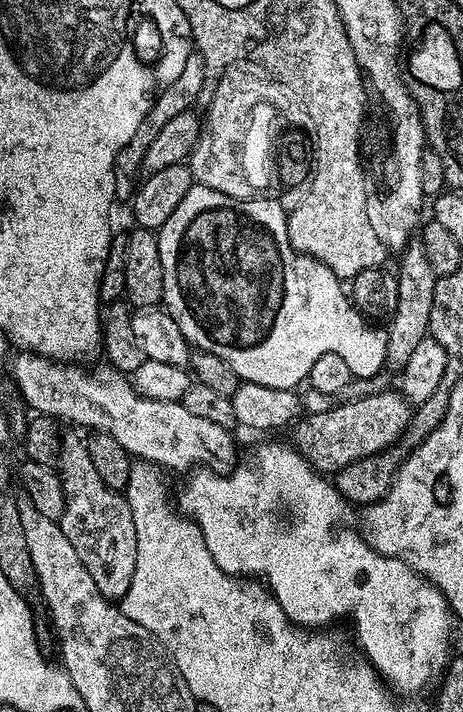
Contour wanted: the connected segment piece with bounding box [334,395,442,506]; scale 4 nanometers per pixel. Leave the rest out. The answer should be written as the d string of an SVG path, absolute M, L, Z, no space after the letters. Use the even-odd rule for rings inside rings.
M434 395L425 404L419 405L415 411L416 413L413 414L412 421L409 424L407 421L399 442L393 444L387 452L380 452L377 456L368 456L367 459L359 460L335 473L334 483L336 488L349 504L355 506L379 504L387 496L388 491L392 489L392 484L400 472L401 464L408 459L408 456L431 432L438 430L442 415L442 400L439 395Z

